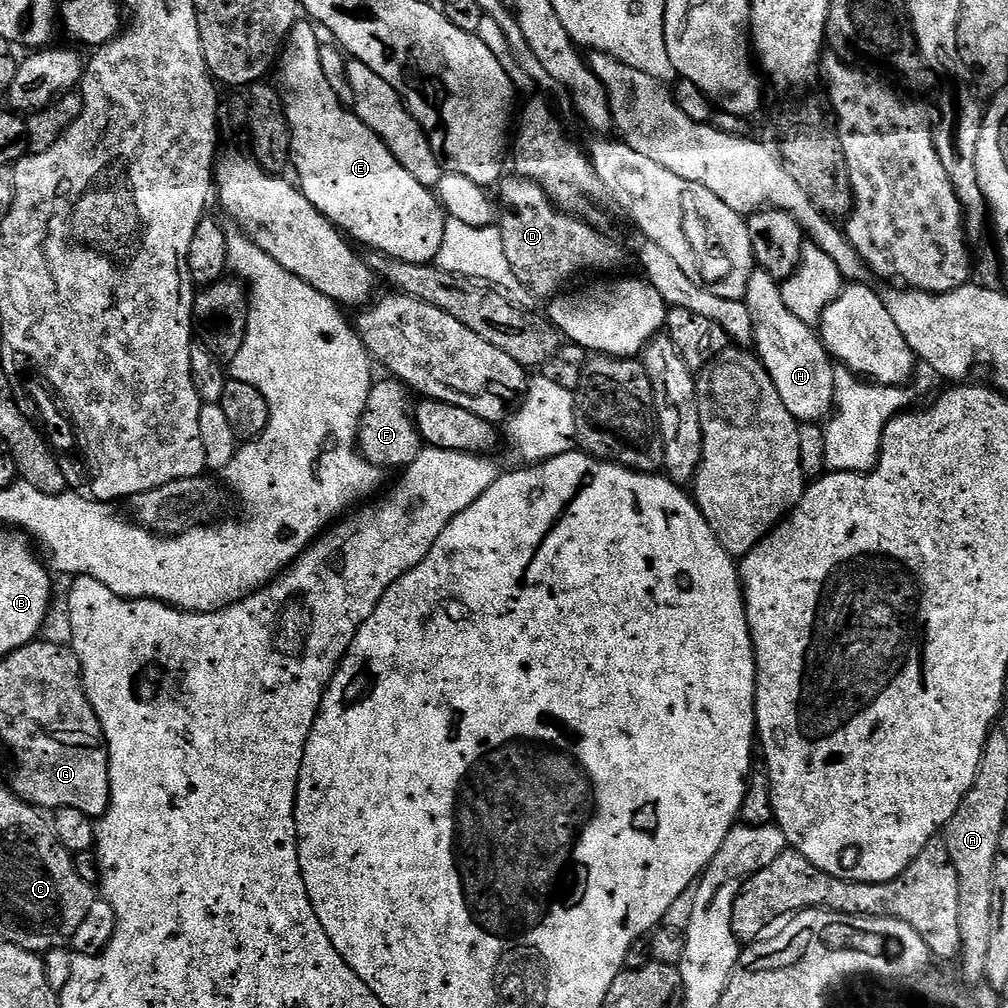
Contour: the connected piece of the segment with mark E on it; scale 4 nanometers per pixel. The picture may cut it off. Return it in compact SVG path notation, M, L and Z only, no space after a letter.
M300 18L293 26L288 35L287 40L284 41L282 51L278 57L278 70L280 68L280 80L278 79L278 87L280 89L280 98L284 102L284 112L288 115L288 125L292 127L292 159L291 163L296 164L296 176L298 187L303 192L304 197L310 201L316 209L323 214L326 219L332 224L335 224L341 232L347 234L353 241L362 240L369 244L372 250L385 256L392 256L396 260L405 260L406 262L414 262L415 264L430 264L435 261L438 250L442 246L442 238L444 237L444 222L446 213L437 197L434 195L433 189L423 188L416 179L414 179L409 172L394 158L394 154L387 146L381 142L379 136L375 136L372 131L361 122L360 117L356 115L351 107L344 108L341 93L334 91L330 82L327 81L326 74L322 70L322 61L319 58L319 50L322 45L321 38L316 37L318 28L311 19Z

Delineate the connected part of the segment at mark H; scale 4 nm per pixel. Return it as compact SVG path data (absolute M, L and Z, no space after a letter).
M763 270L753 271L746 303L754 325L755 351L764 363L764 369L771 374L786 410L790 410L797 422L827 421L833 415L836 403L837 369L832 368L834 360L828 355L824 341L814 331L813 325L792 313L780 293L780 284Z

